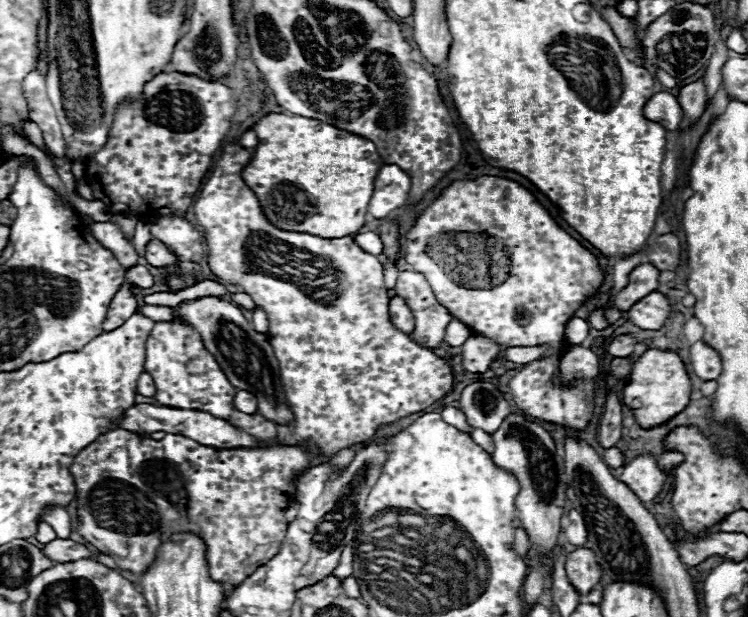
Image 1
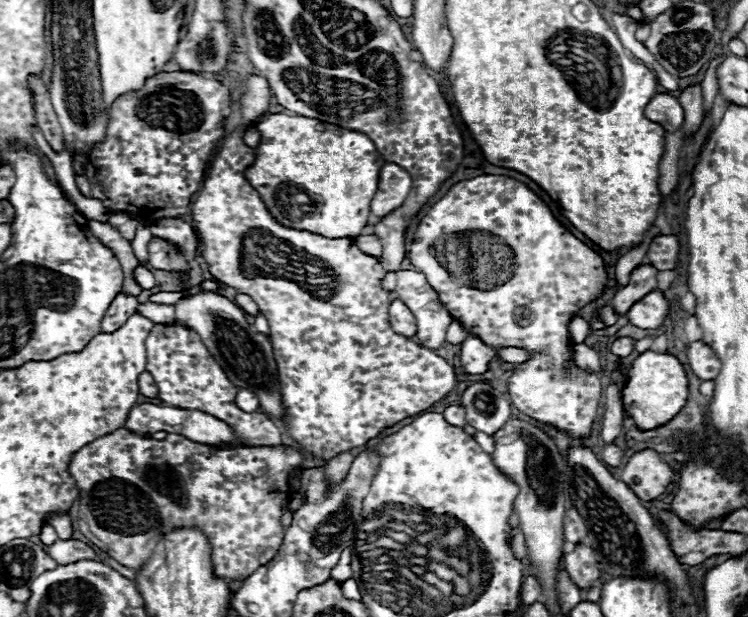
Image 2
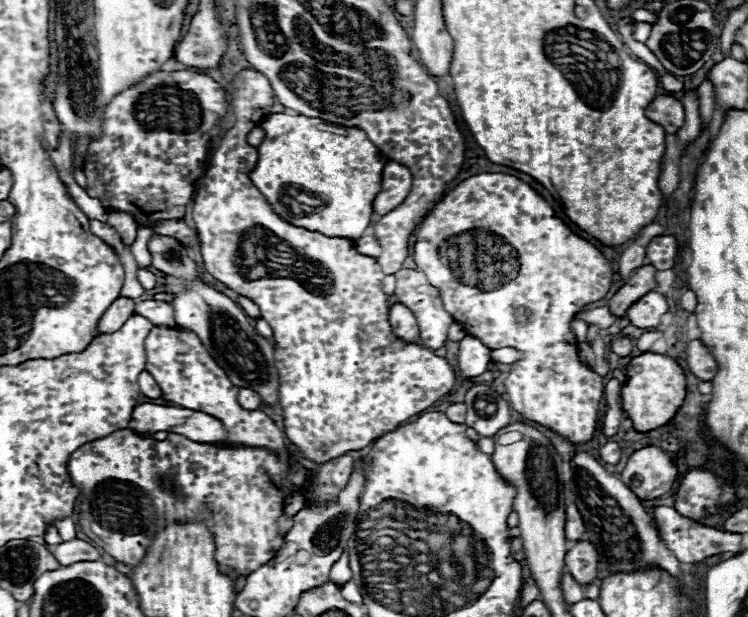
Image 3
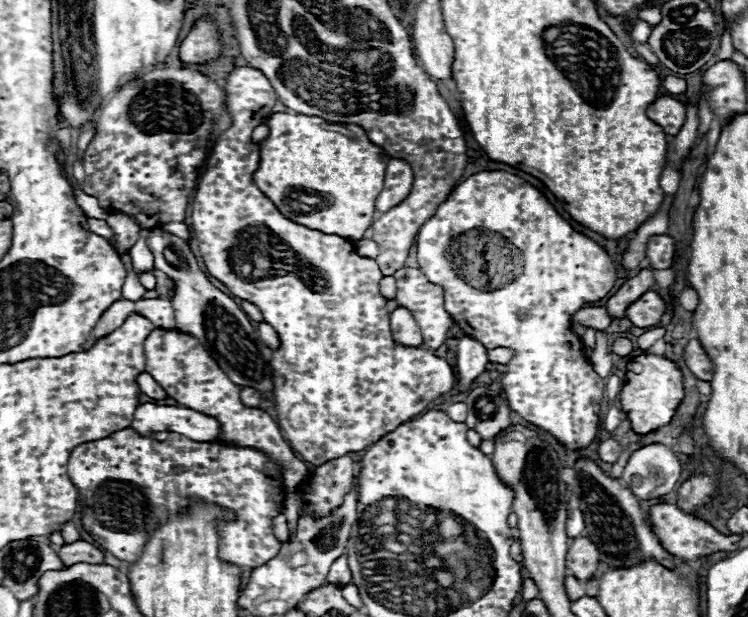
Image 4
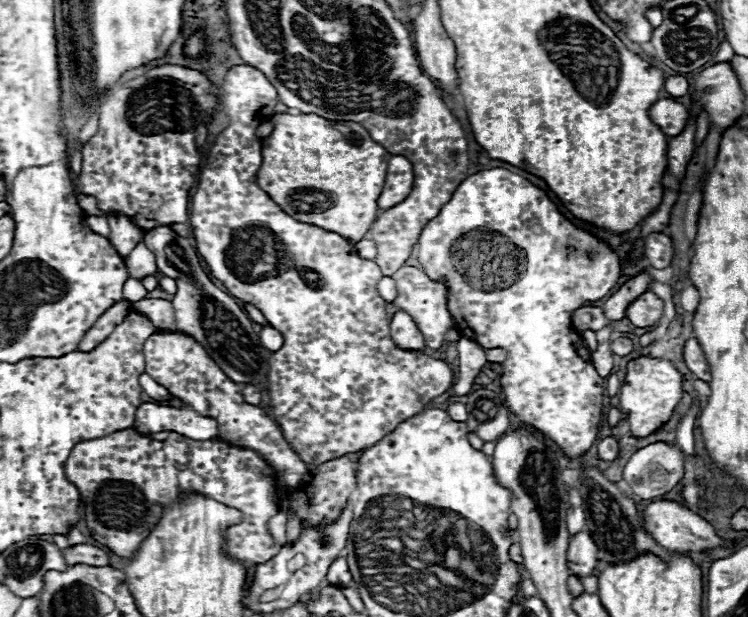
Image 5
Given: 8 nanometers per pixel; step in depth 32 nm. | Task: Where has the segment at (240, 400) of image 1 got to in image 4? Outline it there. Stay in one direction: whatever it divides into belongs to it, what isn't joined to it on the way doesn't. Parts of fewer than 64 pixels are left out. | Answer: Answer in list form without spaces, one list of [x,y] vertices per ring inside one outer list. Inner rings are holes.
[[[242,388],[242,390],[240,390],[240,400],[242,400],[242,404],[248,406],[248,408],[258,408],[262,398],[260,398],[260,394],[258,394],[254,388]]]

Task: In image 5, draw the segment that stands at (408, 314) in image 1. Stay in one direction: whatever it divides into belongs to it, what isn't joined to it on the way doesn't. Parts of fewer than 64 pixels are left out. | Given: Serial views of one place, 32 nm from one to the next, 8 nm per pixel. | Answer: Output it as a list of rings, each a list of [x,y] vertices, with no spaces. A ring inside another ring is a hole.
[[[396,310],[390,322],[390,334],[392,340],[406,350],[424,350],[424,336],[420,334],[414,320],[404,312]]]

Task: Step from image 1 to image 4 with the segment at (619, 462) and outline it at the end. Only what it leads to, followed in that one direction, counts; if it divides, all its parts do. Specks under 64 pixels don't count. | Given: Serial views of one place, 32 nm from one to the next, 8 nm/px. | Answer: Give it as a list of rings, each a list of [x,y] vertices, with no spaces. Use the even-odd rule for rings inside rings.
[[[612,438],[604,440],[604,442],[598,446],[598,456],[600,456],[600,460],[614,464],[614,462],[620,458],[620,446],[618,446],[618,442],[612,440]]]

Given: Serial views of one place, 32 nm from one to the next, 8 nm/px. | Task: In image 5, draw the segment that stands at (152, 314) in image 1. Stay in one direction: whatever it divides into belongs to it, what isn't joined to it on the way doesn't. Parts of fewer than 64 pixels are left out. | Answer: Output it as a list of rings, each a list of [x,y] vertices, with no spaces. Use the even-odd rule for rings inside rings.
[[[144,298],[134,304],[134,308],[144,314],[158,330],[174,332],[176,330],[176,318],[174,318],[174,308],[170,300],[162,298]]]

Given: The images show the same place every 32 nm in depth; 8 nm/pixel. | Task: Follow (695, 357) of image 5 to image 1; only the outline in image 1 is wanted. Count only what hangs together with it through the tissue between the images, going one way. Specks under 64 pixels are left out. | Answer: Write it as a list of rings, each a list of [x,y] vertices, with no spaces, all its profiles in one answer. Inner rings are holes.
[[[696,342],[690,346],[690,360],[696,376],[702,380],[716,380],[722,372],[722,360],[718,352],[704,342]]]

